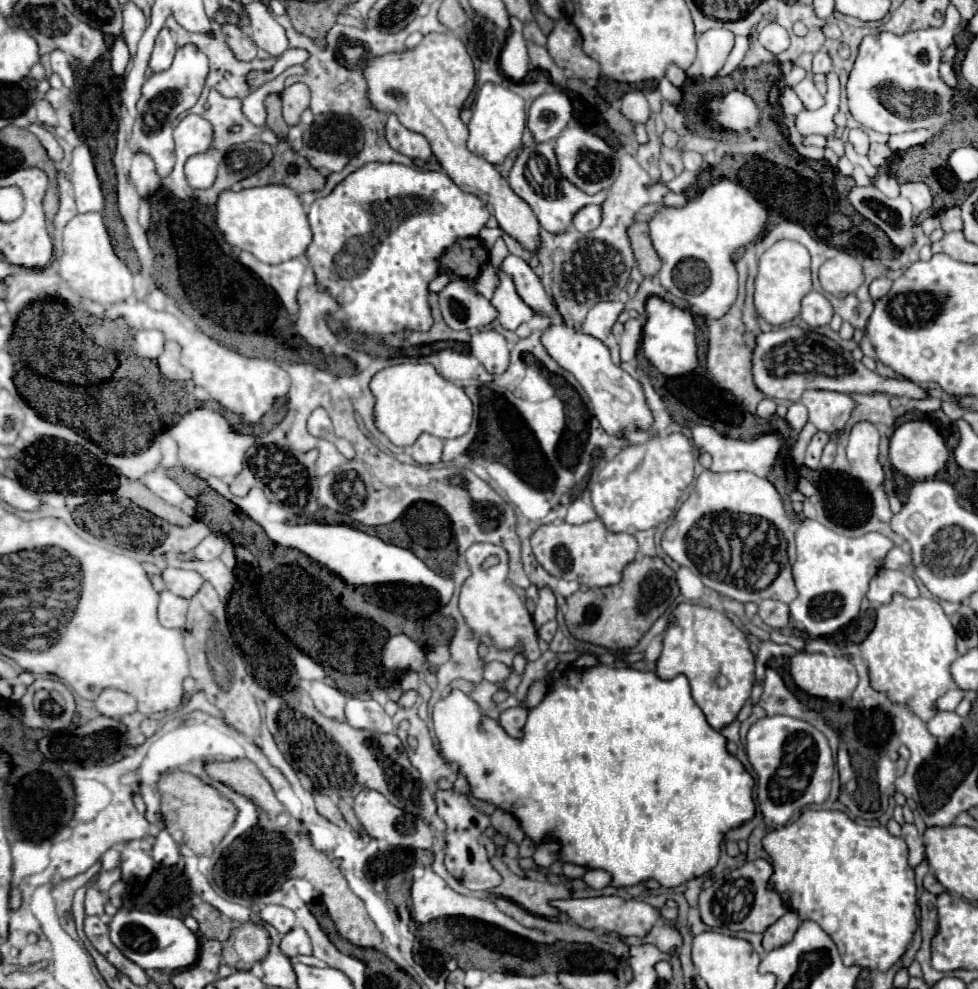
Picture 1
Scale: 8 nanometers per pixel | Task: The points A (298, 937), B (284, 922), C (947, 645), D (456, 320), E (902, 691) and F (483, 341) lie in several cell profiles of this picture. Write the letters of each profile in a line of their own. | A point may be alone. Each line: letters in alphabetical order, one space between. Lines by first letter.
A
B
C E
D
F

